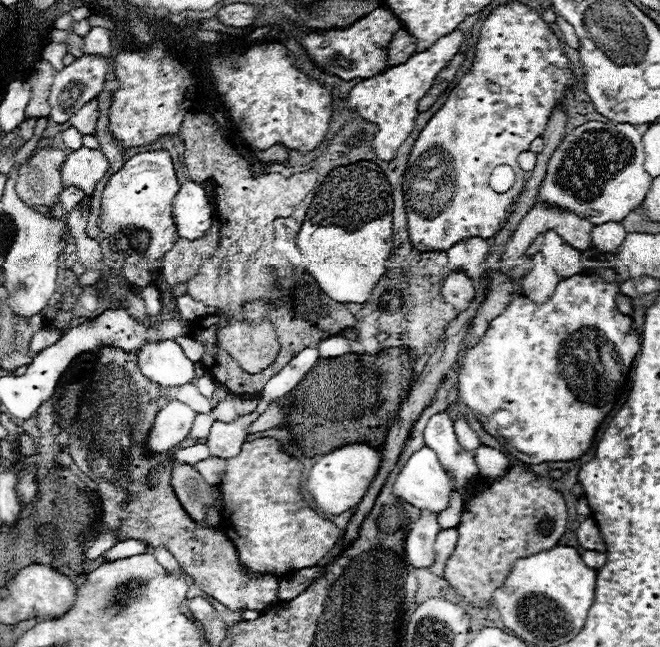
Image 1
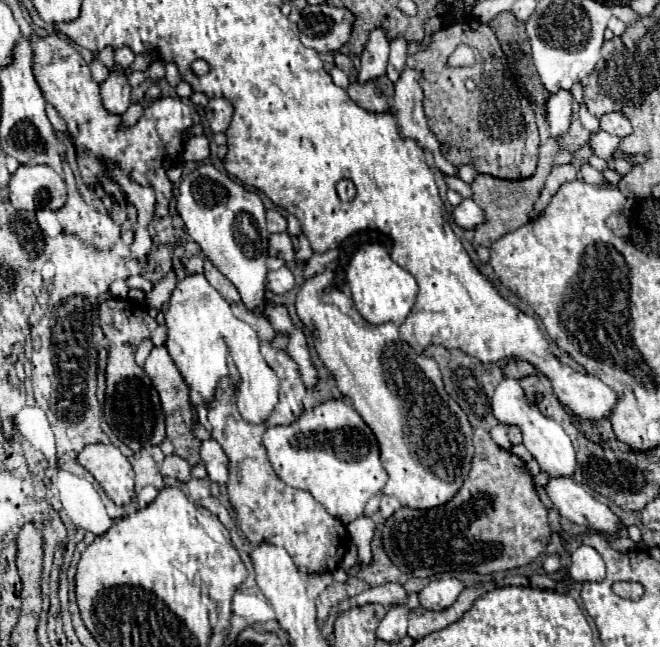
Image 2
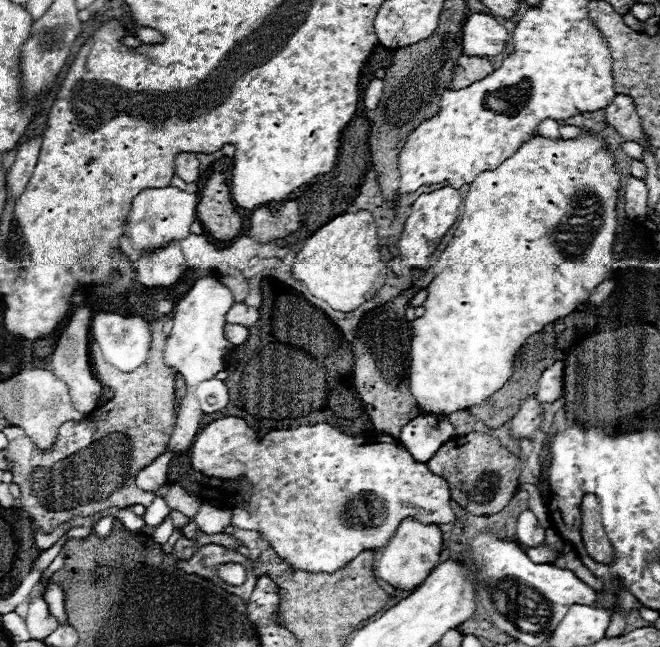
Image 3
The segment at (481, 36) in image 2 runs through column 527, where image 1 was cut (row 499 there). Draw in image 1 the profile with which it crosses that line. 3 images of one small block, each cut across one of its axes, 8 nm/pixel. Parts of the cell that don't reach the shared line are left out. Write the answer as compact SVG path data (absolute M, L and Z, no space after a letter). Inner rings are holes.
M102 346L96 352L94 364L98 364L98 366L90 374L90 382L88 382L88 386L84 390L84 398L78 406L76 422L72 422L70 432L68 432L70 434L70 444L68 444L70 456L72 456L74 464L80 468L80 472L86 474L96 484L96 492L100 496L100 508L102 508L100 522L92 530L88 544L92 540L100 538L102 534L106 534L108 530L114 530L118 542L140 540L140 542L146 542L148 548L164 546L178 560L182 570L194 580L194 584L204 594L216 598L230 610L250 608L250 610L262 612L264 608L276 604L280 600L278 598L278 578L272 574L254 578L246 568L240 566L236 548L218 528L204 528L204 526L192 522L192 518L182 510L182 506L170 486L172 468L174 468L174 450L170 450L166 454L148 454L146 452L146 438L154 424L156 410L160 410L160 402L166 398L168 390L158 386L156 382L148 380L140 372L138 352L124 352L114 346Z

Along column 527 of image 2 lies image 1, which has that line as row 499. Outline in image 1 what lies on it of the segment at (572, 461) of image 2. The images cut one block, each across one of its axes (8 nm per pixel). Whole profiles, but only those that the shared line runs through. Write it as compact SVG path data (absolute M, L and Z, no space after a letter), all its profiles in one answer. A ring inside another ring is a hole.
M424 446L406 460L392 486L392 492L416 508L440 512L448 506L452 482L440 466L436 452Z

